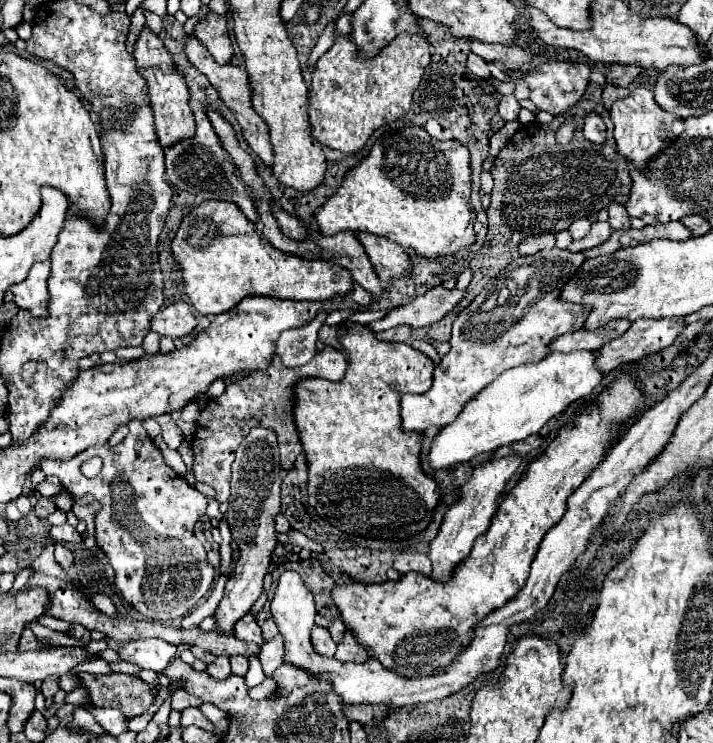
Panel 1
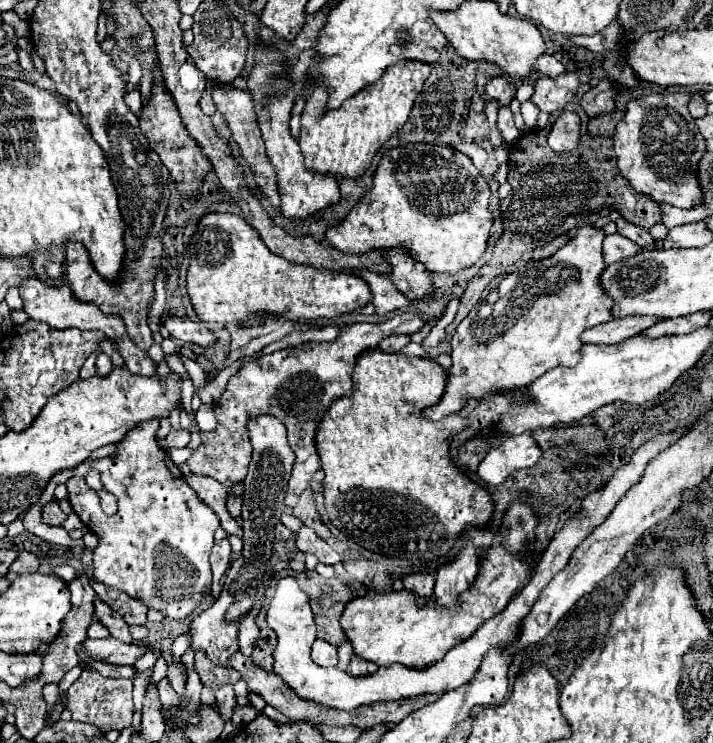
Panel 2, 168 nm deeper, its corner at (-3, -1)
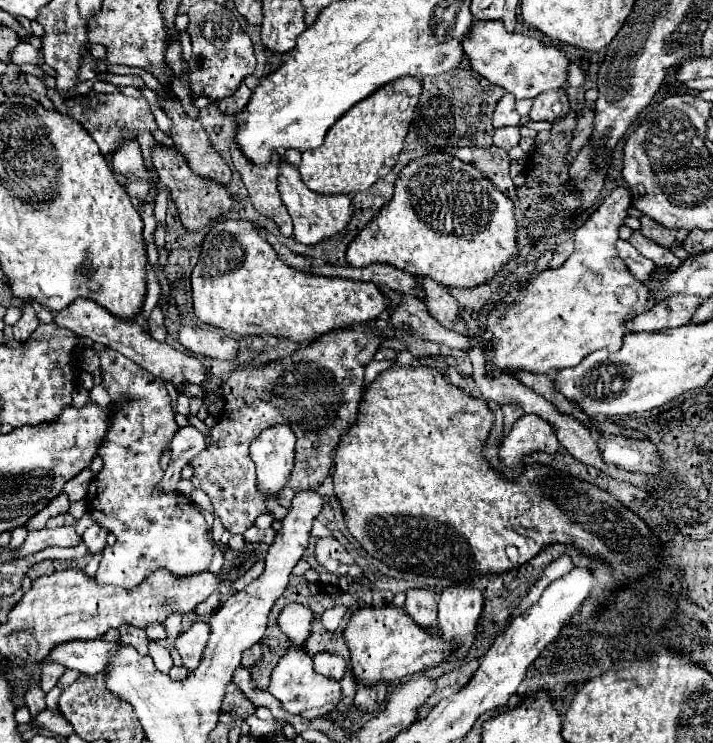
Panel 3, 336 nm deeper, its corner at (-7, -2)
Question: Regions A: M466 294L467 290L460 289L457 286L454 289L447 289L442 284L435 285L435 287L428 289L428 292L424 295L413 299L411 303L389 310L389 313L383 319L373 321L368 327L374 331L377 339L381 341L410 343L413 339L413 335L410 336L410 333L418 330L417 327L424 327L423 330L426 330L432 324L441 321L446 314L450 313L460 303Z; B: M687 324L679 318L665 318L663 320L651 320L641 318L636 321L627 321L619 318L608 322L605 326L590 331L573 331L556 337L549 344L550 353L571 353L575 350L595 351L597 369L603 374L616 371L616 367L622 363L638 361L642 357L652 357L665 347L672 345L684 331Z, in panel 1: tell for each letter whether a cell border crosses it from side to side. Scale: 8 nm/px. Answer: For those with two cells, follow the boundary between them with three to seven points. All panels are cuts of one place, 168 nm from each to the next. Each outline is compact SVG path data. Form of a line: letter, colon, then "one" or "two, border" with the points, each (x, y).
A: two, border (414, 330), (408, 324), (398, 324), (385, 328), (376, 334)
B: two, border (631, 322), (620, 335), (608, 340), (594, 350)

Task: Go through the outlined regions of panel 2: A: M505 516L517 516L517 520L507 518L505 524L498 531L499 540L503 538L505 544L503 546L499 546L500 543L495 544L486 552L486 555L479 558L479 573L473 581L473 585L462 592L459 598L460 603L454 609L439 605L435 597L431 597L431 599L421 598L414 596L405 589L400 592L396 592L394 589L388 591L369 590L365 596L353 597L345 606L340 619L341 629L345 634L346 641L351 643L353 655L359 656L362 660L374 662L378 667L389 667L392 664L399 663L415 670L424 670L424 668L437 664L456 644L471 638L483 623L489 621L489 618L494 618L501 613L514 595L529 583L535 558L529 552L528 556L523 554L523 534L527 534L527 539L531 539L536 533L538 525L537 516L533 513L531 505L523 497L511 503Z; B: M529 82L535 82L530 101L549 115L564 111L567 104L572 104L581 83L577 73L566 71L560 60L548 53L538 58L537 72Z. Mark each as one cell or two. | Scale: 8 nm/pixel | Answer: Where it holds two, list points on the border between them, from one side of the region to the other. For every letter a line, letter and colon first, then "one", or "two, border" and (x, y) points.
A: one
B: two, border (566, 71), (555, 76), (539, 76), (534, 81)

